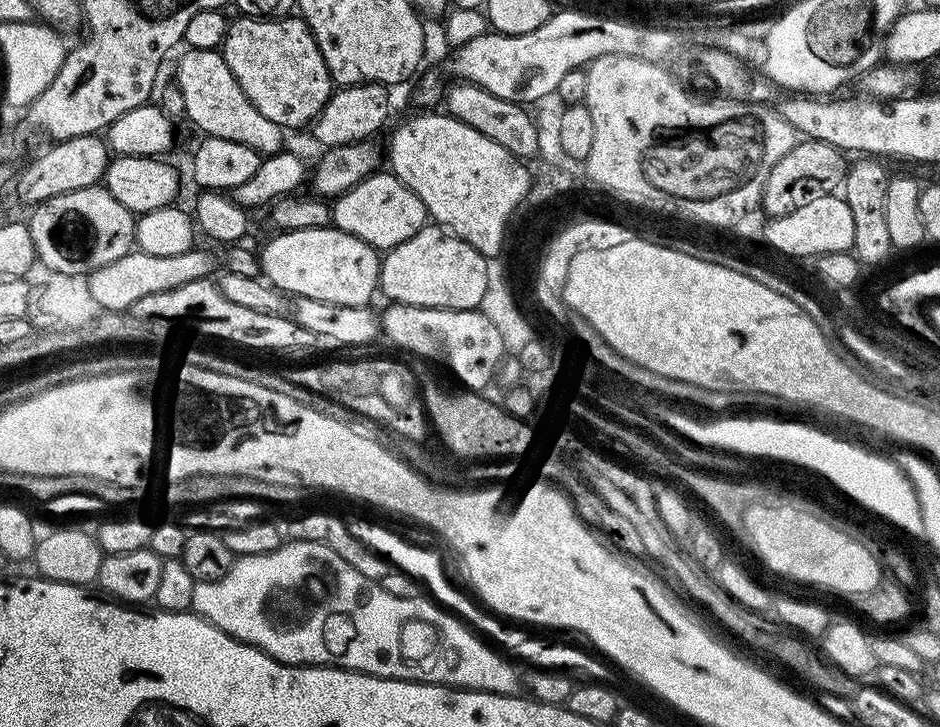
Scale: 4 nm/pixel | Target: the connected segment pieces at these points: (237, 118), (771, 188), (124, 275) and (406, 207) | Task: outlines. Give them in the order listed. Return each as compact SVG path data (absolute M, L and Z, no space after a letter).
M214 48L184 50L176 64L174 83L182 92L183 115L200 134L226 138L226 142L242 142L242 146L250 146L261 157L273 156L285 147L285 129L280 128L278 122L270 122L270 118L246 98L242 86L238 86L238 78L234 78L230 66L226 66L223 51Z
M801 139L790 150L790 154L786 154L786 158L782 158L782 162L770 170L770 178L766 178L764 187L763 211L768 211L769 217L788 215L809 205L811 201L833 194L843 185L845 171L846 156L840 149L826 142Z
M193 246L186 250L186 254L170 254L170 258L133 250L127 256L118 258L118 262L110 262L110 266L102 266L93 272L87 281L90 294L103 311L128 312L134 302L150 294L174 290L178 286L186 286L186 282L209 279L216 264L218 268L218 256L200 246Z
M377 170L372 175L358 182L350 190L346 190L341 196L335 197L330 204L332 210L332 224L341 228L346 234L354 234L354 238L362 238L370 247L377 250L396 248L406 238L414 238L418 230L422 230L429 223L430 217L422 198L410 190L410 186L402 183L391 171Z

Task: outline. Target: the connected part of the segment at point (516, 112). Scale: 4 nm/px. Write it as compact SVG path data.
M467 82L453 83L453 88L447 89L442 104L447 115L453 116L458 122L470 126L470 130L478 130L478 134L486 134L490 142L498 142L506 150L510 150L518 158L541 155L538 144L538 130L533 113L523 104L506 102L506 98L497 98L490 90L482 90L482 86Z

